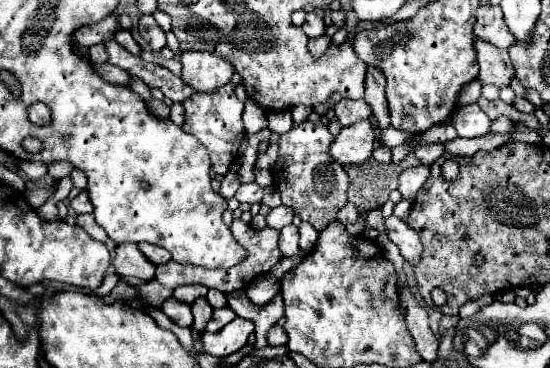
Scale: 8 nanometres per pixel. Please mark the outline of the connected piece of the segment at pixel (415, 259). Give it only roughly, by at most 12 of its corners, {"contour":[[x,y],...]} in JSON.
{"contour":[[385,218],[389,240],[411,266],[419,264],[423,246],[403,220]]}

